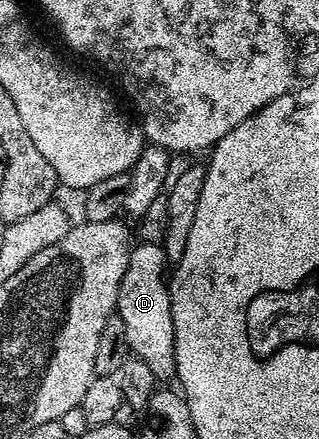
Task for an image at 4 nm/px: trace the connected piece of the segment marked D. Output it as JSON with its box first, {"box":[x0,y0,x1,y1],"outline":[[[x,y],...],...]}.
{"box":[117,241,176,380],"outline":[[[140,241],[132,245],[127,271],[119,289],[117,317],[125,324],[131,354],[138,356],[152,369],[156,379],[163,380],[176,373],[175,325],[171,311],[169,259],[158,242]]]}

